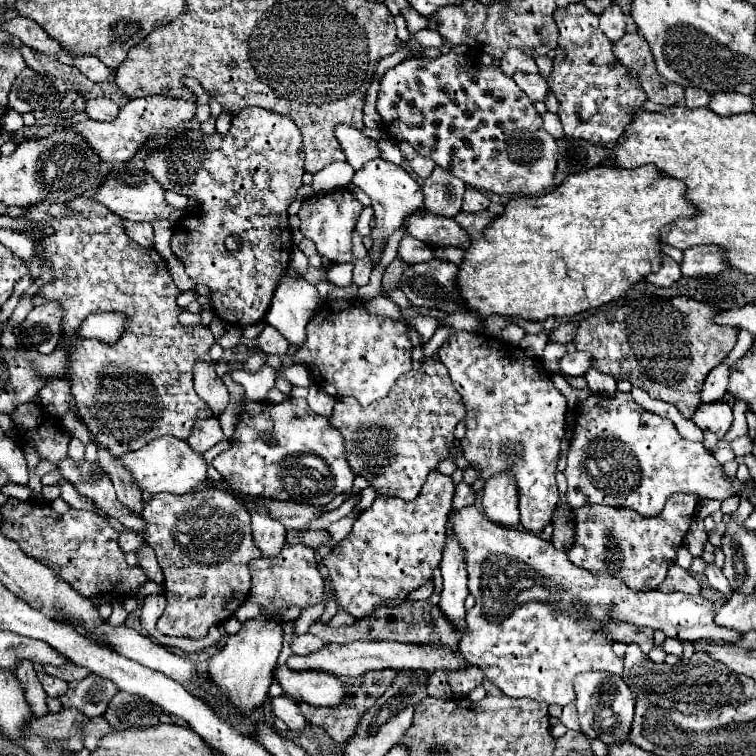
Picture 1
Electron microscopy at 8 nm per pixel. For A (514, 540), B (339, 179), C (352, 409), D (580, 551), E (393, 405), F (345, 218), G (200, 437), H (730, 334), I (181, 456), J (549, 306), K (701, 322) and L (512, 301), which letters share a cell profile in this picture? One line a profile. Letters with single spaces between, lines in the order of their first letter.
A
B
C E
D
F
G
H K
I
J L

